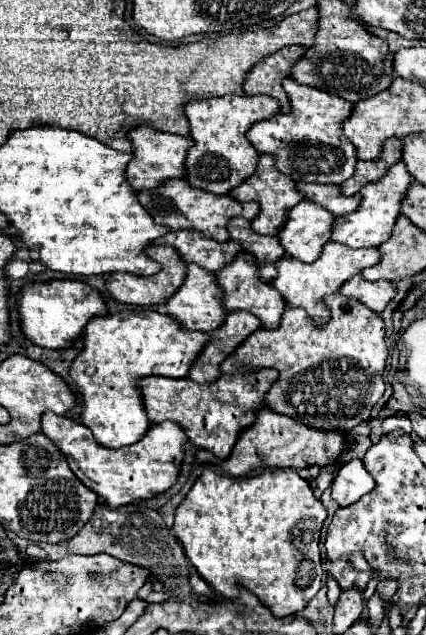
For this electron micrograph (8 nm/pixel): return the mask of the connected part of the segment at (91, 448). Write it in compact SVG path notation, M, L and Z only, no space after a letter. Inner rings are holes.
M43 413L41 417L41 433L49 437L65 459L77 463L77 473L81 473L81 481L95 491L105 505L117 509L127 503L135 503L139 499L151 499L165 489L169 489L179 473L179 463L183 457L183 443L187 441L183 429L173 421L153 423L143 439L133 445L121 449L101 447L85 425L55 413Z

